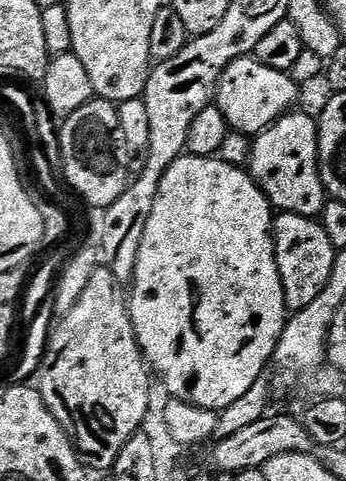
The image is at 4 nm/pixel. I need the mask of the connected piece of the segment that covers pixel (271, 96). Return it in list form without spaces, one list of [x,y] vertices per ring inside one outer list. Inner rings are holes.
[[[246,57],[229,63],[217,82],[215,106],[227,117],[232,130],[250,137],[266,131],[276,119],[281,119],[298,106],[299,85],[289,74],[279,69],[267,69],[257,59]]]

